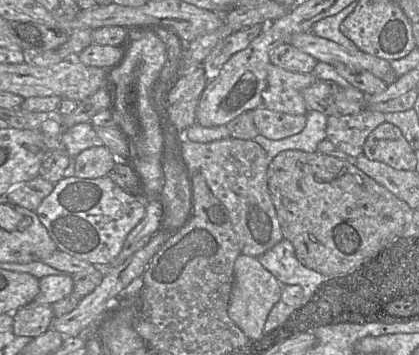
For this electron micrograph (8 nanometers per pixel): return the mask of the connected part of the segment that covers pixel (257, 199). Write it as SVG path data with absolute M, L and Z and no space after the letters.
M181 136L180 150L189 174L202 174L213 195L226 208L242 254L257 258L284 239L267 183L271 159L259 144L232 137L200 143Z

